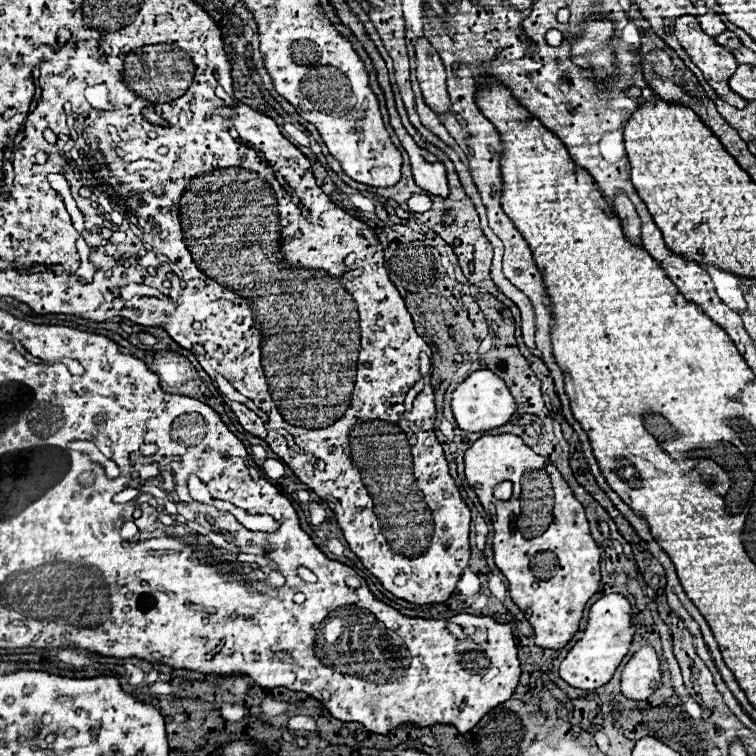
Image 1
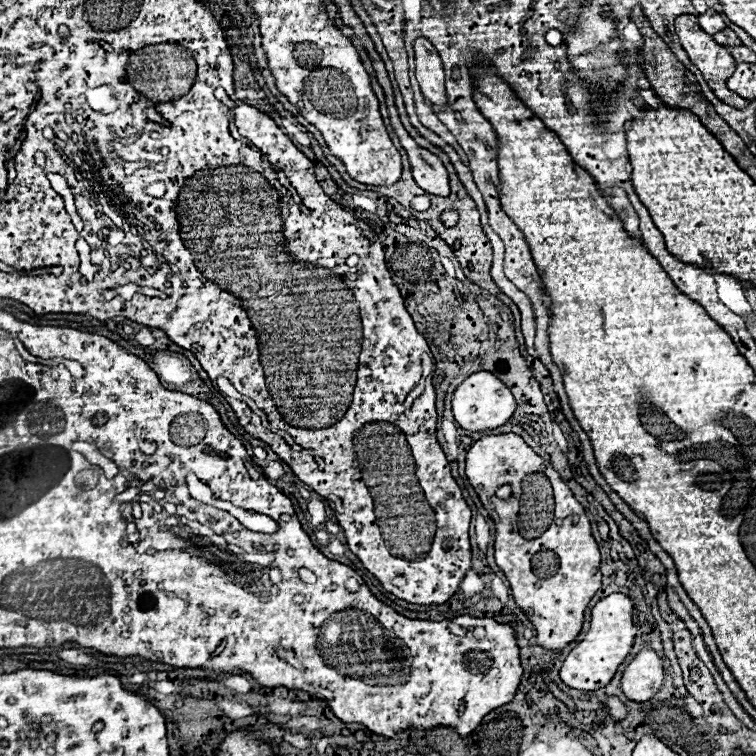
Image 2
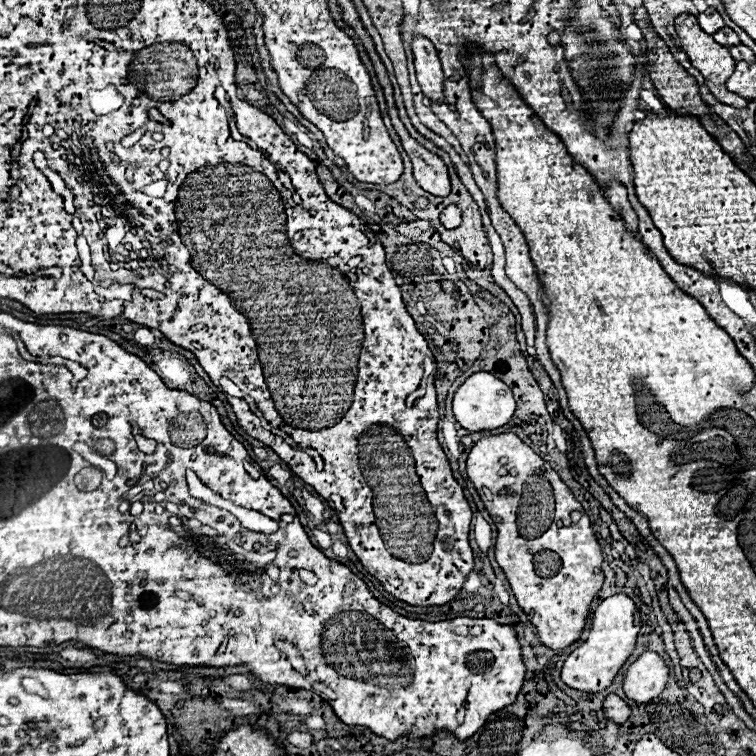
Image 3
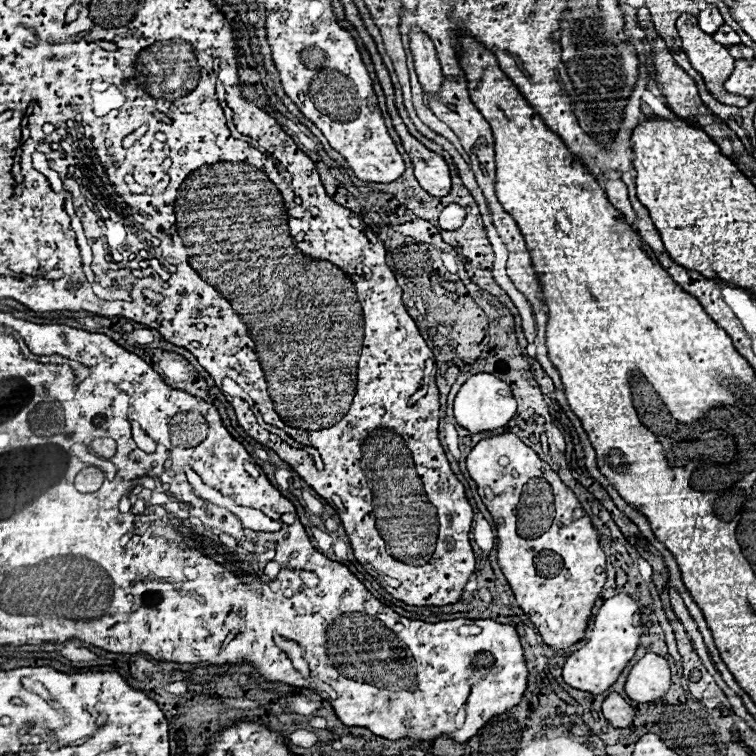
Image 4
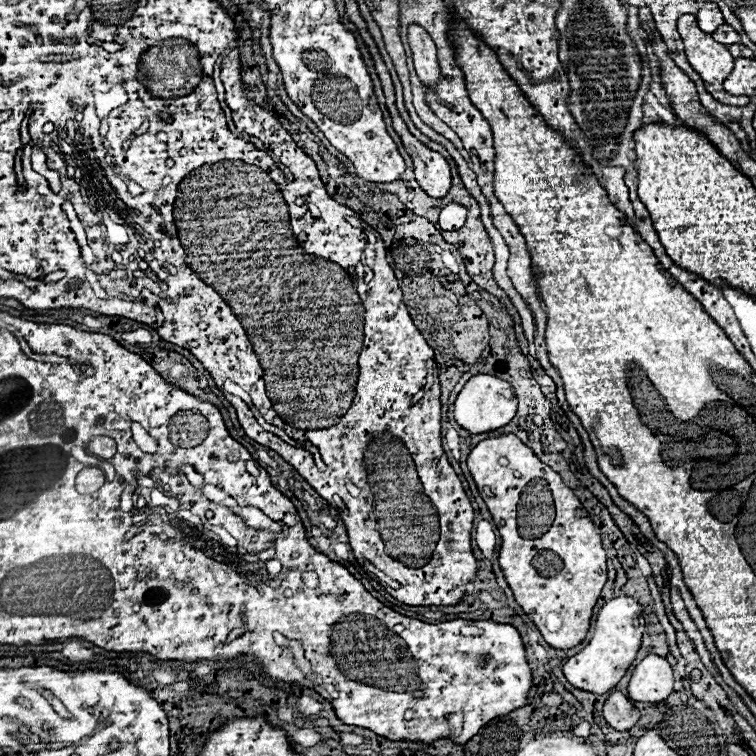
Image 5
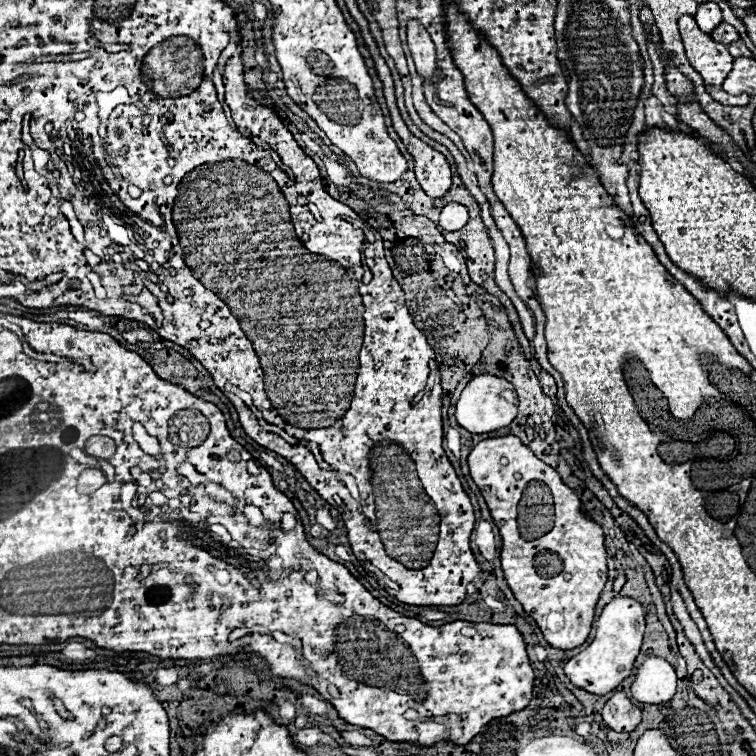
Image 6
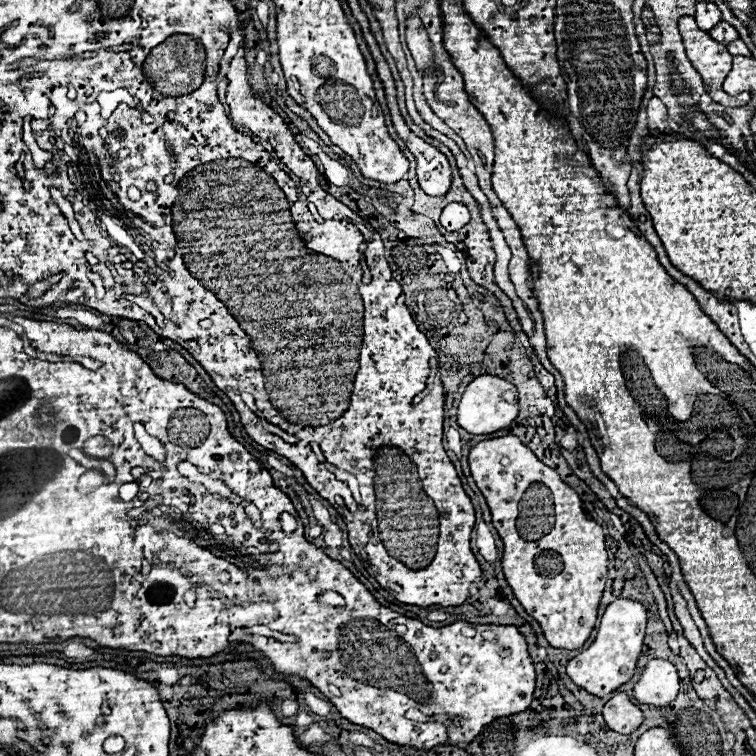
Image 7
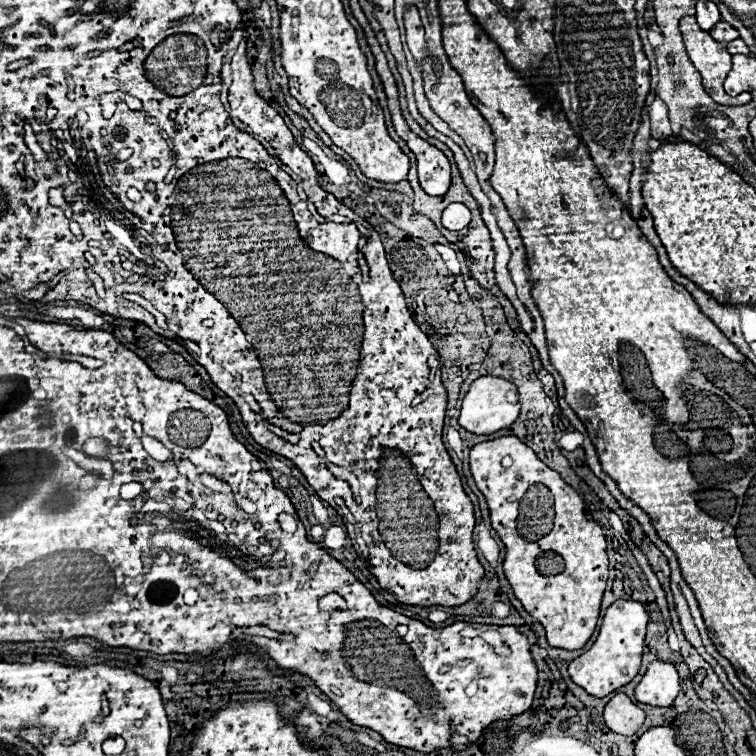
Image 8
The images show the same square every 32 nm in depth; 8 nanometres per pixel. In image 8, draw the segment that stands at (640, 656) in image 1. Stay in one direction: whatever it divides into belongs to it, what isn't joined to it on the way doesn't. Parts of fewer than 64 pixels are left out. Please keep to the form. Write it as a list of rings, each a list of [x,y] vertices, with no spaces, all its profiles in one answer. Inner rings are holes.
[[[654,660],[648,664],[646,674],[634,688],[634,696],[642,704],[650,706],[670,706],[680,692],[680,676],[674,664],[664,660]]]

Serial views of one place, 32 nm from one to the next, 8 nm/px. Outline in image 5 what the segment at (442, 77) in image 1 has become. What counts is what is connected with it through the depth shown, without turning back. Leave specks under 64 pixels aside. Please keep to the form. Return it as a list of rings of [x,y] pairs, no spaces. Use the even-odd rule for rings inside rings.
[[[416,24],[408,28],[408,42],[410,42],[410,50],[412,50],[412,58],[414,58],[414,66],[420,82],[426,88],[436,90],[440,82],[440,66],[436,60],[434,42],[430,40],[428,32]]]

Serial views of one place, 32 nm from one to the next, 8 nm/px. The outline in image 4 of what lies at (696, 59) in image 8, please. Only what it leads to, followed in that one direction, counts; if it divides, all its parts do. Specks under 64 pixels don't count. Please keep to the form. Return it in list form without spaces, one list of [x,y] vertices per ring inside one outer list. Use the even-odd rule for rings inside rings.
[[[682,14],[682,16],[676,20],[676,30],[678,30],[680,38],[682,38],[682,48],[684,48],[684,52],[688,54],[688,60],[690,60],[692,68],[696,68],[696,70],[704,76],[704,82],[706,82],[706,88],[710,90],[710,94],[712,94],[718,102],[722,102],[722,104],[736,106],[736,108],[738,108],[738,106],[746,106],[746,104],[748,104],[746,98],[742,98],[742,96],[730,96],[730,92],[726,92],[726,88],[722,88],[724,80],[728,80],[730,72],[734,72],[734,62],[736,62],[736,60],[730,56],[728,48],[722,46],[722,44],[718,44],[718,42],[714,42],[714,38],[712,38],[710,34],[702,32],[702,30],[698,28],[696,16],[692,16],[692,14]]]

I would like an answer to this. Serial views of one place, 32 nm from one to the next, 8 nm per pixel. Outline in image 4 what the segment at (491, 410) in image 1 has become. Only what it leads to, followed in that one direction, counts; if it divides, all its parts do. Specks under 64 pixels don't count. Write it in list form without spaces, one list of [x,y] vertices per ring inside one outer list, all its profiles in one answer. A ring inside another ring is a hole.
[[[488,372],[470,376],[454,398],[454,418],[462,428],[470,430],[472,434],[506,426],[514,414],[516,414],[516,400],[512,396],[510,386]]]

